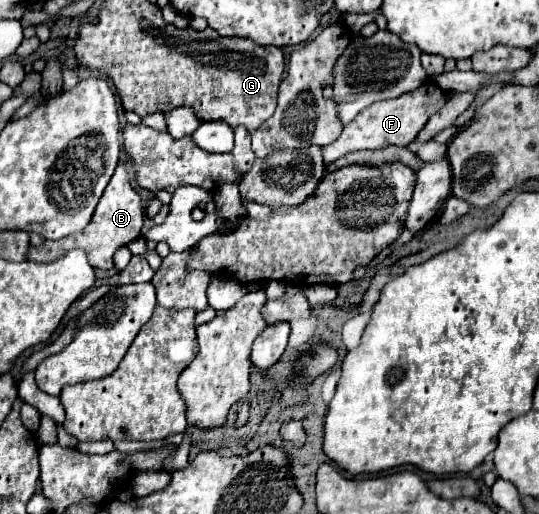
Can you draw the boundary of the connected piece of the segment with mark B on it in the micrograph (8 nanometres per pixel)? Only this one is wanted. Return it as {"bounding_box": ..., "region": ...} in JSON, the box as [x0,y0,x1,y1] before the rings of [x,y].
{"bounding_box":[28,164,144,270],"region":[[[122,164],[112,174],[112,180],[108,182],[108,186],[106,186],[106,190],[102,194],[102,198],[100,198],[100,202],[96,206],[96,212],[94,212],[90,224],[82,232],[78,232],[74,236],[66,236],[62,240],[46,240],[40,246],[32,246],[30,252],[28,252],[28,260],[34,260],[34,262],[52,262],[52,260],[64,256],[64,252],[80,248],[80,250],[86,252],[88,262],[94,268],[110,270],[110,268],[114,268],[114,262],[112,262],[114,252],[118,248],[126,246],[128,242],[136,240],[140,236],[142,224],[144,224],[144,206],[142,206],[142,200],[140,200],[138,192],[130,184],[130,176],[126,172],[126,164]]]}

